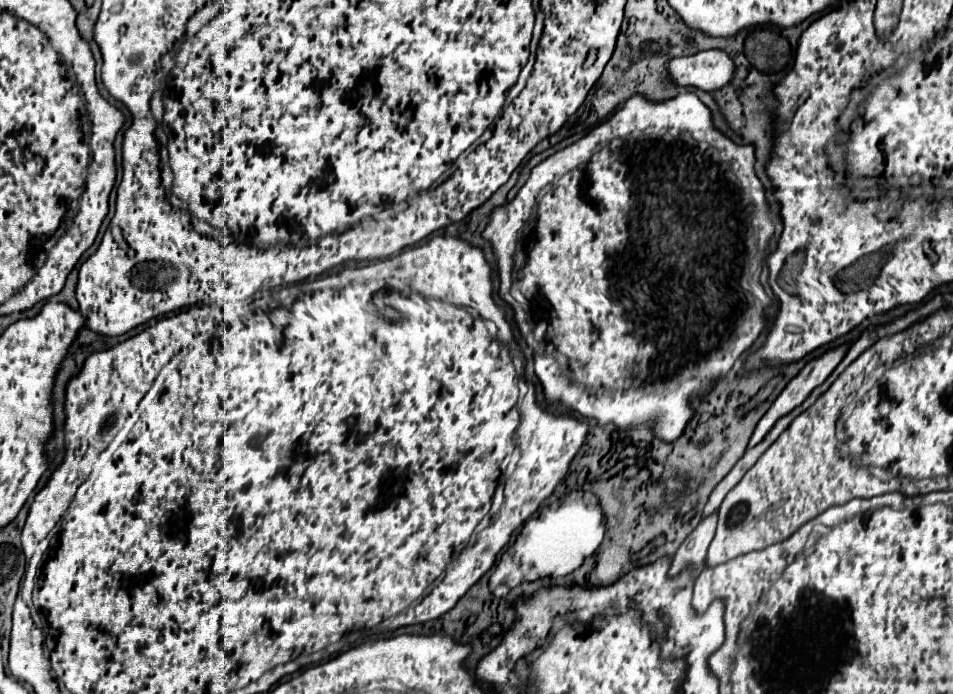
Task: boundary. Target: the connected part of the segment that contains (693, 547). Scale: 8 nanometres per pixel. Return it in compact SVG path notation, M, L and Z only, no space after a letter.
M718 510L700 520L700 524L694 528L694 532L688 534L688 538L680 544L678 552L674 554L670 576L678 574L688 564L692 564L696 568L696 576L700 574L700 570L704 568L706 550L716 534L716 524L718 524Z

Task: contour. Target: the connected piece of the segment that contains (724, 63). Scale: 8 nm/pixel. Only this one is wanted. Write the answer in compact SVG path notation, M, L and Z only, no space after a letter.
M704 50L694 56L672 60L670 74L680 86L696 86L704 92L716 92L734 78L734 62L724 50Z

